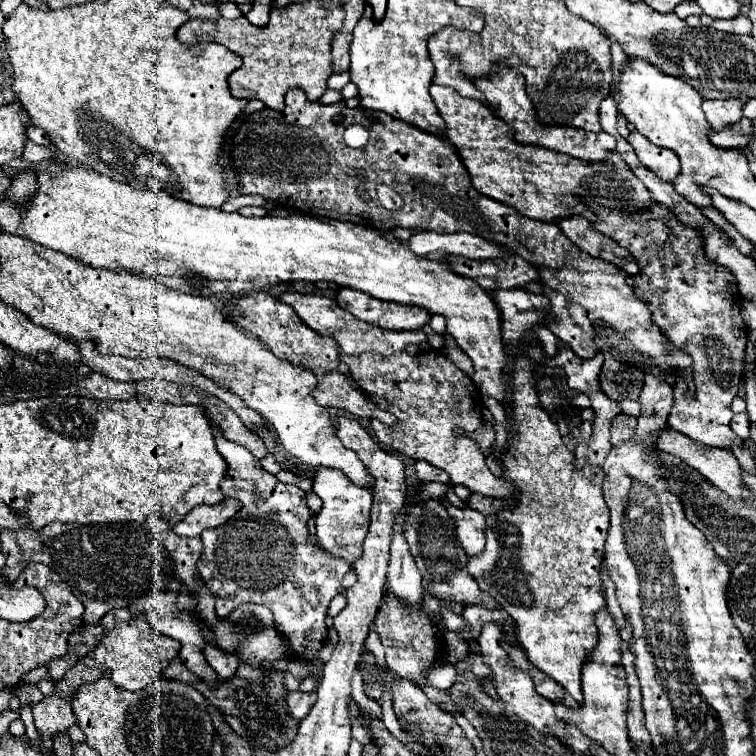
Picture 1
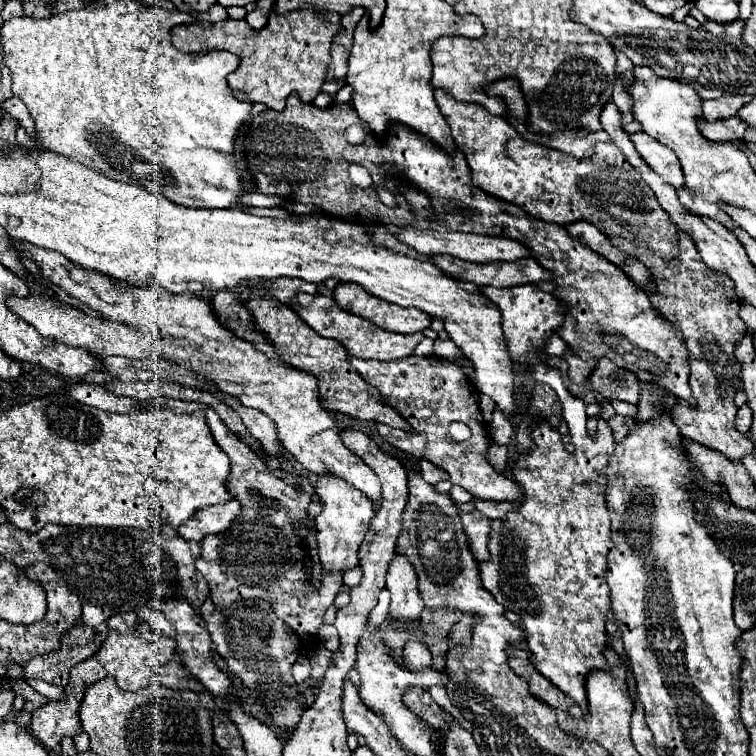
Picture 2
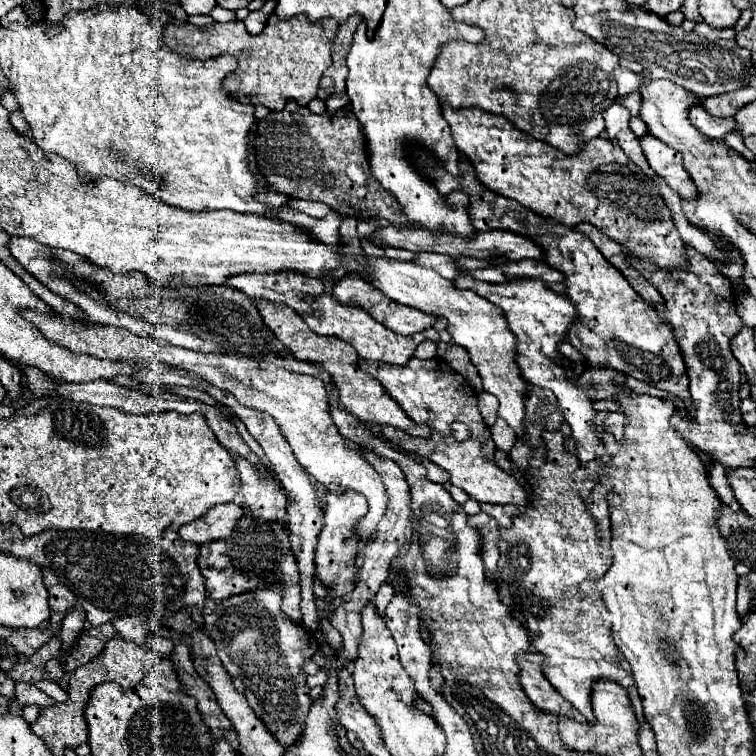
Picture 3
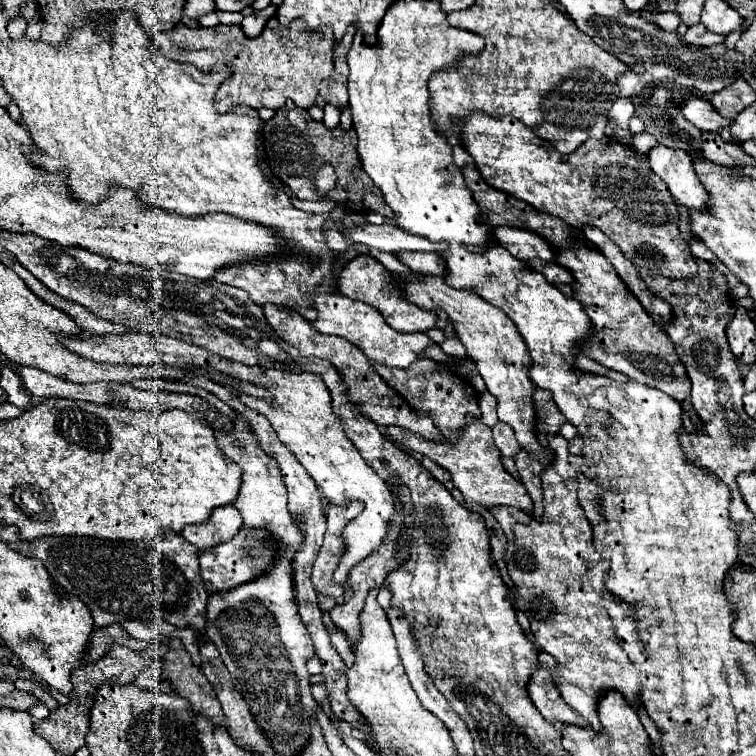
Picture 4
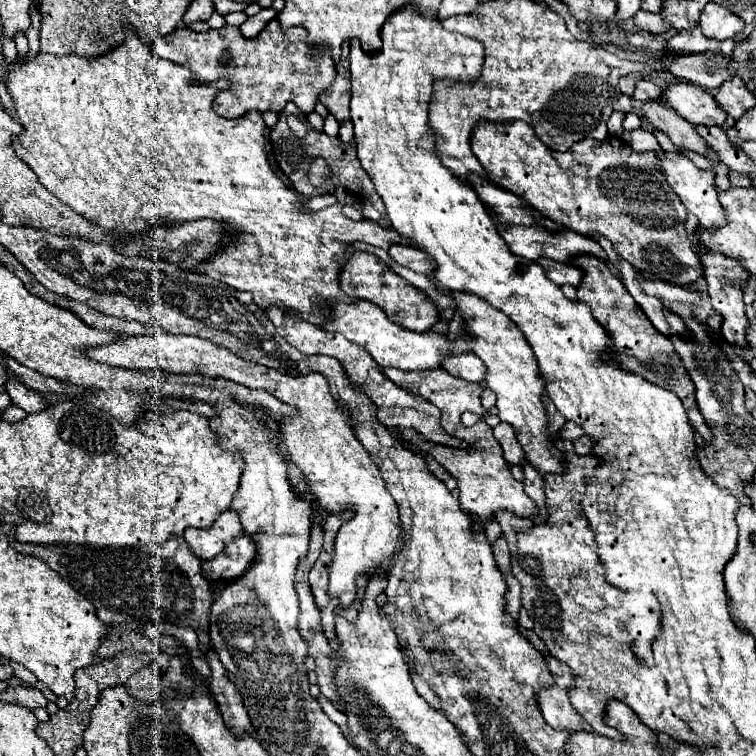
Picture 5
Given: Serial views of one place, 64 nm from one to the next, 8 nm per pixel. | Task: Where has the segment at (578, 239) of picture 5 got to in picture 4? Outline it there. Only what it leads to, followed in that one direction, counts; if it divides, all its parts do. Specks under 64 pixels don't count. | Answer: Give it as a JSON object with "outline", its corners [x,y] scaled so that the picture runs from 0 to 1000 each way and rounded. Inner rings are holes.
{"outline":[[[659,299],[651,304],[651,312],[661,325],[667,325],[685,344],[714,341],[714,344],[730,347],[735,341],[733,331],[728,331],[728,325],[717,315],[709,315],[709,310],[698,310],[698,304],[680,304],[675,299]]]}

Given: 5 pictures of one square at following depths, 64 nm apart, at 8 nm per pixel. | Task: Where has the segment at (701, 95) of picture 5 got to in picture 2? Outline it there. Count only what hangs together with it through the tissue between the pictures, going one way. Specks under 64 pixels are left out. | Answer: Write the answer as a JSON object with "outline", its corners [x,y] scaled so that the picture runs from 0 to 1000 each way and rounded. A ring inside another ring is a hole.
{"outline":[[[960,156],[960,161],[929,161],[926,175],[942,188],[981,188],[989,164],[974,156]]]}

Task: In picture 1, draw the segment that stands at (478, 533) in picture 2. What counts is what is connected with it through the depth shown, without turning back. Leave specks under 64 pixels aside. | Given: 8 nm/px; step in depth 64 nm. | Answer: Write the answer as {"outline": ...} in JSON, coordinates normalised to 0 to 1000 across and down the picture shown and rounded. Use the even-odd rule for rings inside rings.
{"outline":[[[585,656],[582,661],[603,693],[608,722],[616,728],[616,733],[635,733],[635,728],[640,728],[640,683],[624,672],[598,669],[590,656]]]}

